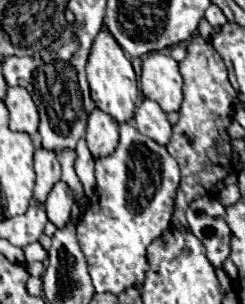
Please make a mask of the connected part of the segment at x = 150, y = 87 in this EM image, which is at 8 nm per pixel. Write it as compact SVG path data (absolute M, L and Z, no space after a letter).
M151 52L141 62L141 92L165 112L177 112L183 102L183 78L179 64L161 52Z

